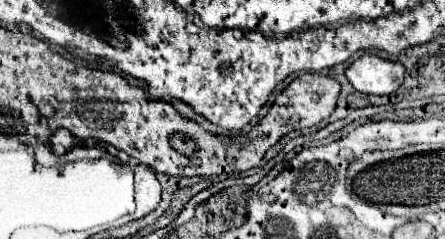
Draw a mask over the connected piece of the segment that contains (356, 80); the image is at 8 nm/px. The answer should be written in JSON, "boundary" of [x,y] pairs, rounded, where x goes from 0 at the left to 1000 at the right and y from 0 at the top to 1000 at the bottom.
{"boundary":[[[813,230],[778,289],[778,331],[809,389],[876,397],[908,339],[908,280],[845,230]]]}

